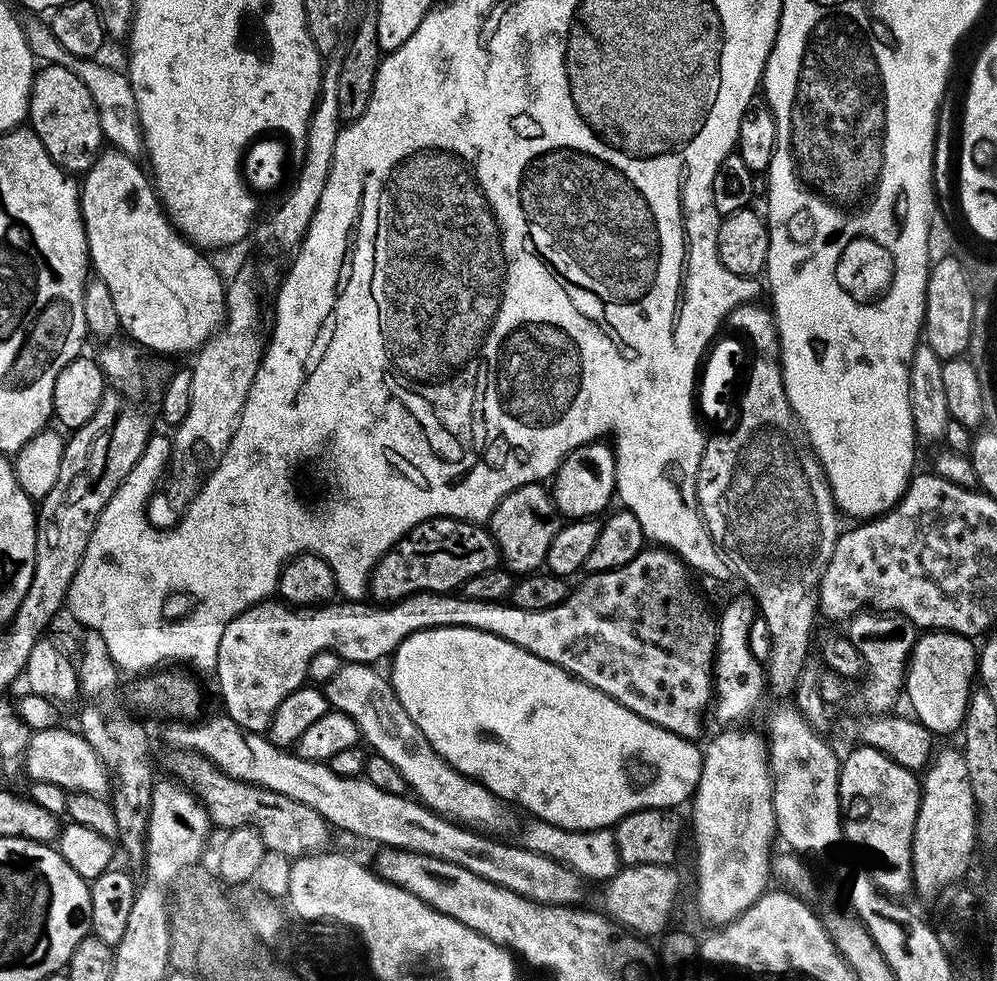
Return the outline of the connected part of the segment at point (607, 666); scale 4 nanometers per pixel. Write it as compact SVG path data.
M648 546L633 560L626 562L626 566L618 566L618 570L594 572L585 575L583 578L585 580L577 588L575 585L569 591L565 600L558 602L558 606L550 606L550 610L522 610L511 602L478 601L477 598L468 598L450 592L416 592L412 596L407 596L405 600L387 606L381 606L375 602L339 602L340 604L329 602L311 608L301 608L283 603L276 598L261 600L253 608L247 608L242 614L238 614L238 618L229 622L226 626L226 634L222 634L222 646L218 646L218 662L214 669L214 677L216 676L217 682L220 683L220 700L224 703L223 715L229 716L238 726L244 727L247 731L267 733L278 706L282 706L283 700L290 698L290 694L294 694L294 690L305 687L308 678L306 666L310 666L310 658L314 658L314 654L318 654L318 650L334 650L346 662L375 665L380 662L376 660L382 659L383 656L384 659L391 657L397 646L406 638L410 638L410 634L415 632L421 632L427 628L473 628L474 630L482 630L486 634L494 634L498 638L502 638L506 642L510 642L514 646L518 646L562 670L566 670L582 682L602 690L602 694L614 698L622 706L626 706L626 710L646 718L646 722L654 722L658 726L678 734L683 740L699 741L699 736L704 732L704 711L707 708L709 711L714 700L714 665L716 662L718 620L714 612L712 616L707 602L700 597L700 592L696 589L695 582L692 581L694 579L693 573L688 565L675 552L670 552L668 549L659 546Z

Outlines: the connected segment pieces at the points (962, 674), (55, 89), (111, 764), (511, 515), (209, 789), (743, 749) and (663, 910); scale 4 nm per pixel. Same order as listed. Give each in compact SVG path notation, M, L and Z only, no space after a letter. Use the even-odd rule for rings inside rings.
M928 630L923 634L917 635L916 644L912 647L912 656L908 659L908 675L904 678L904 692L907 695L912 695L912 704L916 707L914 712L915 719L924 724L925 727L933 734L939 734L939 732L953 732L953 734L959 733L960 726L964 722L964 715L966 714L966 706L968 705L968 699L972 697L974 691L974 685L972 685L972 679L975 681L978 676L978 648L976 648L971 639L966 636L960 636L956 632L942 632L939 630Z
M45 63L40 69L32 78L27 123L32 132L38 134L42 146L46 146L46 154L50 154L50 158L65 174L88 172L105 143L98 106L94 106L94 94L90 94L82 78L78 78L66 66Z
M91 630L83 633L84 641L80 644L80 660L78 656L78 671L80 673L80 696L88 699L88 705L80 712L80 725L78 731L80 735L86 738L86 742L90 742L90 746L94 750L94 754L98 754L98 758L102 758L102 762L106 766L110 777L110 803L114 810L114 818L118 822L118 848L128 855L128 860L136 866L143 865L144 851L146 850L146 842L150 838L150 798L152 797L152 785L154 783L154 775L152 776L152 744L148 741L148 732L131 716L133 713L127 707L116 701L116 683L122 679L121 673L118 671L116 663L110 658L110 650L106 650L106 642L102 638L102 634Z
M543 483L527 484L502 498L490 517L490 531L500 548L505 569L513 574L531 574L545 567L546 550L554 542L554 534L562 526L560 511L552 500L552 493Z
M172 750L168 753L170 753L168 768L172 771L169 773L199 798L200 803L208 811L209 821L215 827L217 824L218 827L224 828L223 830L231 830L249 824L254 830L258 830L267 851L277 852L289 858L299 858L314 852L322 852L331 845L328 843L332 840L333 829L322 815L318 814L317 810L310 809L305 803L294 801L292 798L286 797L285 794L275 793L274 790L260 788L257 785L247 784L244 781L228 777L226 773L216 768L207 758L196 752Z
M740 726L720 730L703 749L700 781L690 801L690 828L696 831L696 908L708 926L729 924L760 895L769 891L772 856L768 847L777 835L772 801L768 741Z
M667 864L658 866L624 866L603 885L603 911L611 916L621 928L644 938L659 937L669 927L676 899L680 896L680 876L675 867Z

